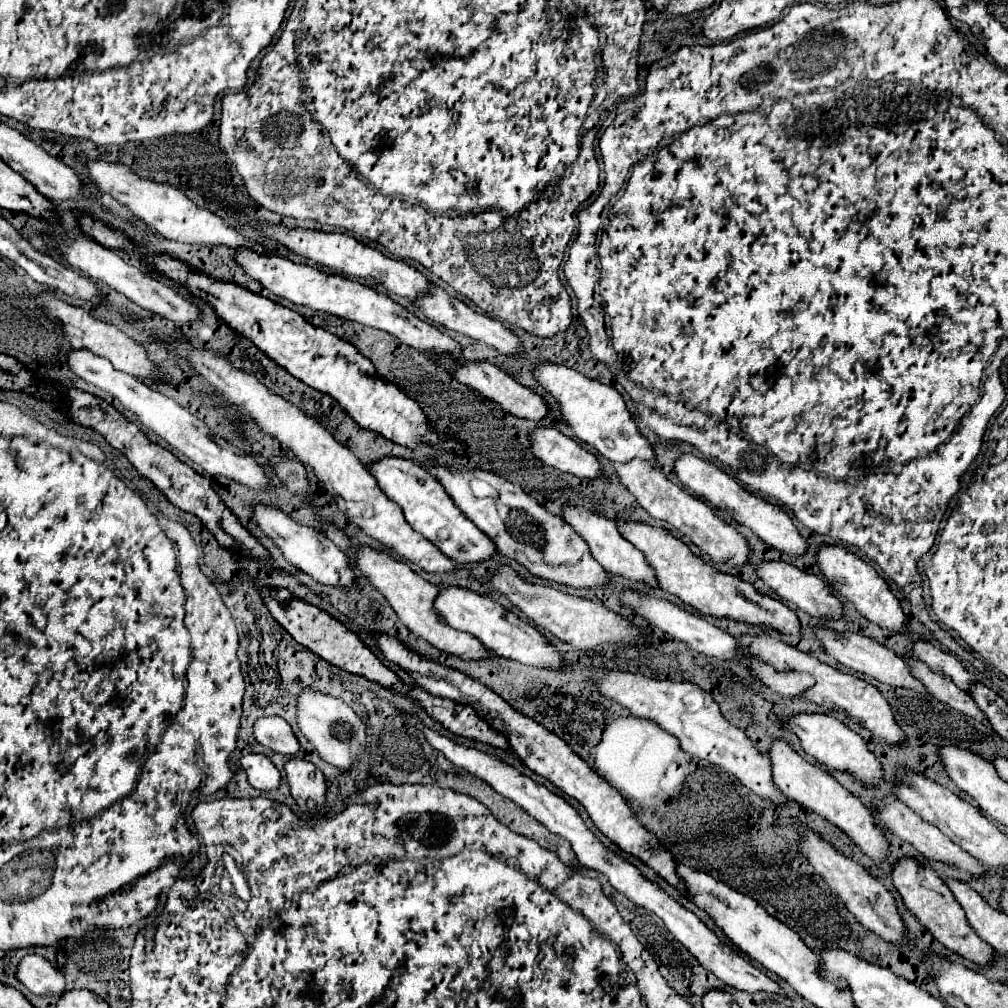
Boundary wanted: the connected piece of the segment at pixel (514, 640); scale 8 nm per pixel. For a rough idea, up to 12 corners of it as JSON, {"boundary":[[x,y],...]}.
{"boundary":[[440,586],[436,612],[498,656],[556,670],[562,656],[490,596]]}

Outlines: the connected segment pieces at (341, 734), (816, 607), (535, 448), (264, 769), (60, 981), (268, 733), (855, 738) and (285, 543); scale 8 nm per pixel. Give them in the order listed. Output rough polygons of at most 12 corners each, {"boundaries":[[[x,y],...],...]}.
{"boundaries":[[[306,688],[298,726],[322,760],[350,770],[366,726],[338,698]],[[756,564],[782,600],[816,618],[840,618],[826,580],[792,564]],[[550,426],[530,432],[542,464],[580,478],[602,476],[594,454]],[[246,754],[240,764],[256,790],[280,786],[280,772],[268,756]],[[38,954],[22,958],[16,978],[40,996],[62,996],[62,972]],[[260,718],[254,738],[272,752],[294,756],[300,742],[284,718]],[[798,712],[788,728],[806,754],[854,774],[882,780],[866,742],[830,714]],[[258,502],[252,520],[316,582],[348,588],[350,560],[318,530]]]}

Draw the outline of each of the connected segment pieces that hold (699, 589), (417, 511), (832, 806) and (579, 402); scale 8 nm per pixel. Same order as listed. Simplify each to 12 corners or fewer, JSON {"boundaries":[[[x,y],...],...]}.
{"boundaries":[[[618,522],[658,586],[702,614],[800,634],[786,604],[668,530]],[[416,462],[368,464],[408,524],[448,558],[496,554],[490,538]],[[786,740],[766,756],[774,784],[844,830],[874,862],[888,852],[870,810]],[[548,360],[532,376],[604,458],[654,462],[612,386]]]}

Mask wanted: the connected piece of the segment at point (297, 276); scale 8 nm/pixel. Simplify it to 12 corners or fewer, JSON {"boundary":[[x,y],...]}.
{"boundary":[[248,248],[246,276],[318,312],[386,330],[420,352],[460,346],[386,294]]}

